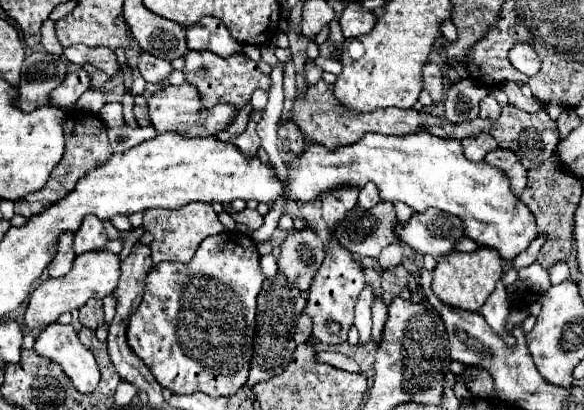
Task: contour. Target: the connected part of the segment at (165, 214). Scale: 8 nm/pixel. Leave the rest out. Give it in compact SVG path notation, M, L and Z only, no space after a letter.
M188 203L182 209L172 209L172 211L146 209L144 219L142 219L142 227L144 227L144 231L154 235L154 239L150 243L154 265L162 263L162 261L188 263L194 257L194 251L198 249L198 245L206 237L218 235L224 231L224 225L220 223L218 213L212 209L210 203Z

